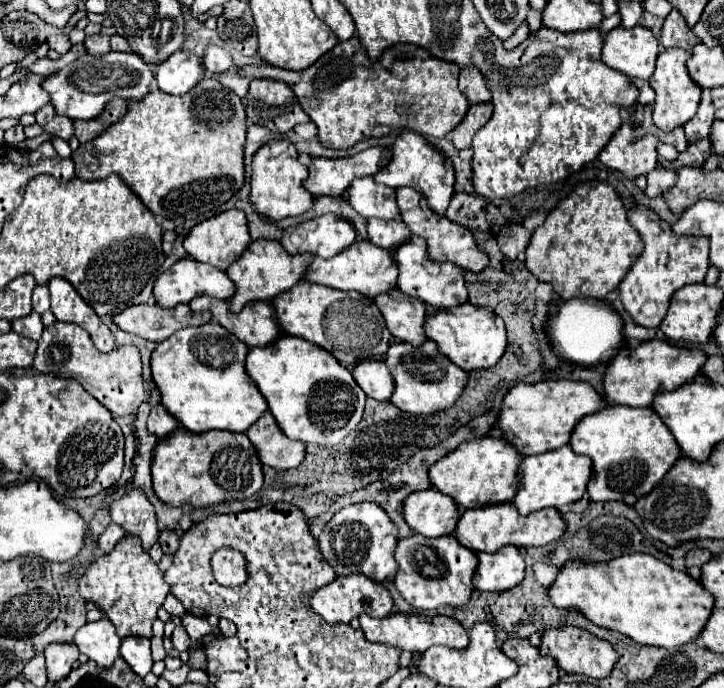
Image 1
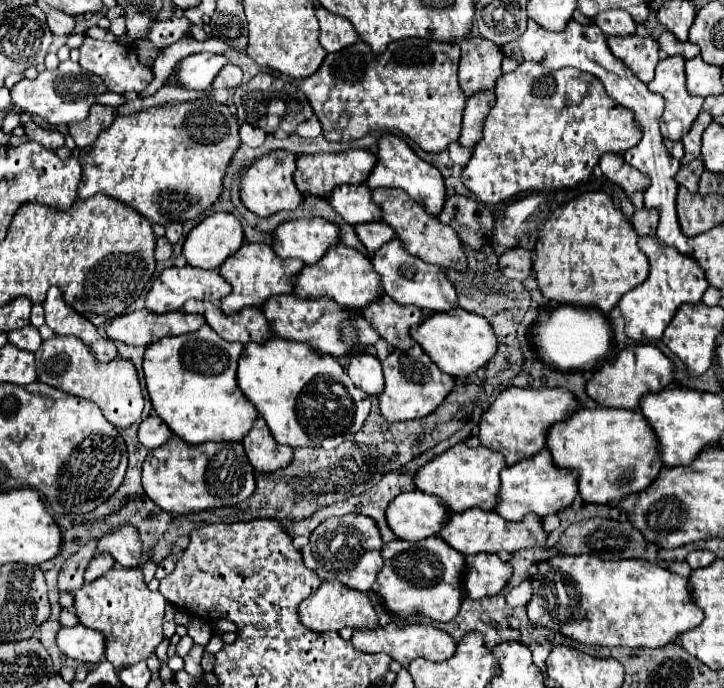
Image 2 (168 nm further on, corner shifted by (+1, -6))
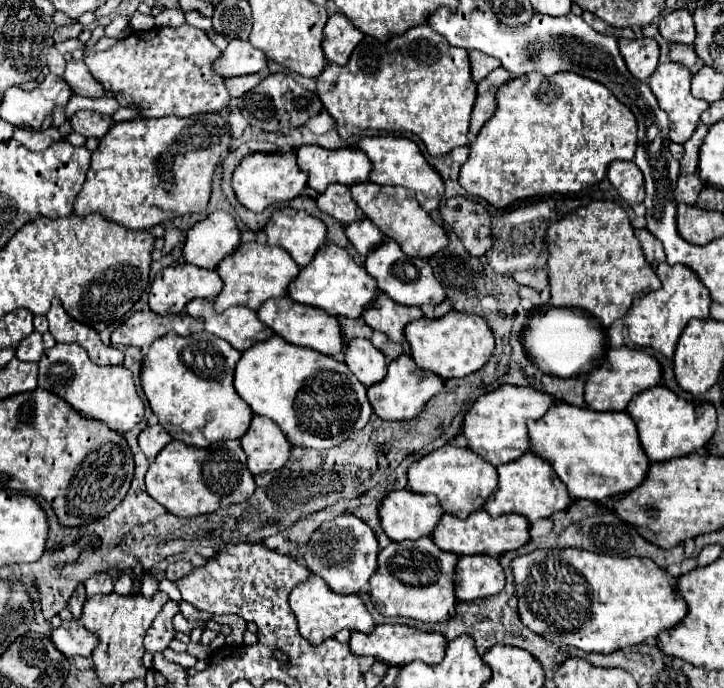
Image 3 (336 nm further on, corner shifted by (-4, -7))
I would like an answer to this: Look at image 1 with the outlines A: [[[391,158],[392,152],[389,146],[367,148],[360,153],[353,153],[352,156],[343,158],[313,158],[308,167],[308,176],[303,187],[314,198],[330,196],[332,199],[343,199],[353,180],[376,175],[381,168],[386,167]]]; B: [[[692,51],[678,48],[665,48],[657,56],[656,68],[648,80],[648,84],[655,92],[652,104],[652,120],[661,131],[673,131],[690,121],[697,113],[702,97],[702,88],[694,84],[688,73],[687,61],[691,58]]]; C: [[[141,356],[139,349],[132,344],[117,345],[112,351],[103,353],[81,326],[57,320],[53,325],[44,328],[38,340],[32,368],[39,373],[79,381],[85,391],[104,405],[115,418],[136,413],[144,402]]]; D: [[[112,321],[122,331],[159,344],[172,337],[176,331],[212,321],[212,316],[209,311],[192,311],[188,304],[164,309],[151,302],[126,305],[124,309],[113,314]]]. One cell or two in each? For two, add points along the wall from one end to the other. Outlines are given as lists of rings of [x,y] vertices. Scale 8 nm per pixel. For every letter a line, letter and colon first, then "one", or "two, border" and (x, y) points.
A: one
B: one
C: one
D: one

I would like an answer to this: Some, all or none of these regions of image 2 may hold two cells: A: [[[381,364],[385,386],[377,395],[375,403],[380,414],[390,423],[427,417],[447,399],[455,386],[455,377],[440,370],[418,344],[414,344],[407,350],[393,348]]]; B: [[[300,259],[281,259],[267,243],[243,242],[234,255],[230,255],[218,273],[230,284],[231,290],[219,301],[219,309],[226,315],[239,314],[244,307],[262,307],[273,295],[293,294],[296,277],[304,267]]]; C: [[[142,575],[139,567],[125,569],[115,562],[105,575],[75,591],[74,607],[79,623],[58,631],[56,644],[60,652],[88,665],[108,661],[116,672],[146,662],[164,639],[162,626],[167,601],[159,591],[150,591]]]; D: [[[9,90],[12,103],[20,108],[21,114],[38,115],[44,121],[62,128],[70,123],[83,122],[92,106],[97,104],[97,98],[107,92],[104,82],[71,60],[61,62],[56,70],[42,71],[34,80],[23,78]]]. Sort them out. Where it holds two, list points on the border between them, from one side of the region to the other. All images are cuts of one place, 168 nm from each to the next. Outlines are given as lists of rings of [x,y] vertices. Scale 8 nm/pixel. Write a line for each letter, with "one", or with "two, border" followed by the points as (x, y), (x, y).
A: one
B: one
C: two, border (79, 623), (97, 630), (103, 636), (103, 657), (105, 659)
D: one

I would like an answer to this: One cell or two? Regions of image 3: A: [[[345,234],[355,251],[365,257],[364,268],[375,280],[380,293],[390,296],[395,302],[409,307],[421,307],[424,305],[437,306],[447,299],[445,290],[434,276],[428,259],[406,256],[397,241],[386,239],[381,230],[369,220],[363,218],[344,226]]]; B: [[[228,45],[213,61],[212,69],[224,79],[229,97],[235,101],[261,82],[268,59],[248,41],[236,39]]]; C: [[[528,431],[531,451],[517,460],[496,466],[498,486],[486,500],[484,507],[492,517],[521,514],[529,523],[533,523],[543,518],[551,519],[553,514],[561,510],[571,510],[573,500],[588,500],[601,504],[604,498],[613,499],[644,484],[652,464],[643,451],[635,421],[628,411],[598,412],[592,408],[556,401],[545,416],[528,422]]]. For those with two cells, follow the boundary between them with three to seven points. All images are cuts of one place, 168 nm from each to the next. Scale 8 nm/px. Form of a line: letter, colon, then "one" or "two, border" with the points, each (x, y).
A: two, border (387, 240), (375, 247), (366, 257)
B: two, border (262, 74), (259, 72), (245, 73), (224, 79)
C: two, border (531, 451), (541, 455), (550, 463), (553, 471), (565, 486), (572, 500)

